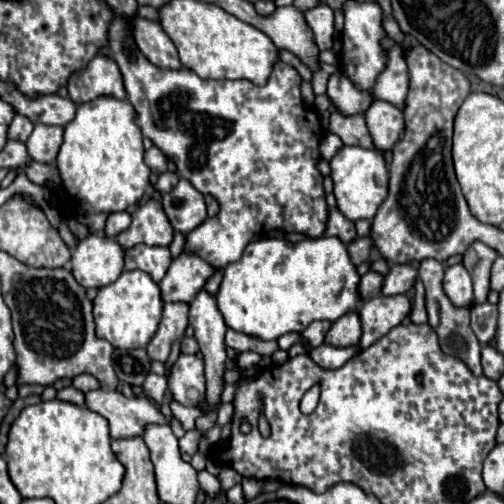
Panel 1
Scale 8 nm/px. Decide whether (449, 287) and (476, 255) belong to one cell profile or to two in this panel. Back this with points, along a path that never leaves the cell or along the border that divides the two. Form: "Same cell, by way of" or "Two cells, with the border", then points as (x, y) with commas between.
Two cells, with the border (463, 262), (463, 264), (465, 264), (465, 268), (469, 270), (473, 281), (474, 304)

